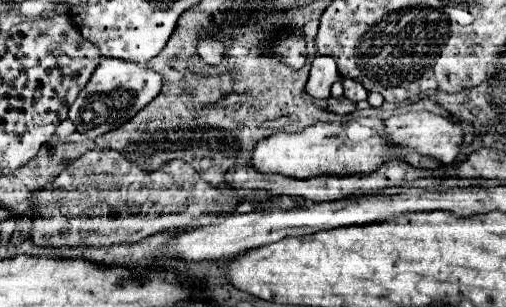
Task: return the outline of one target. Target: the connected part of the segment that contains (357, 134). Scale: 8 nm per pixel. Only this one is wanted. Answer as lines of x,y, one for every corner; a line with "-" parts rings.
357,117
343,123
315,123
297,133
275,133
255,143
251,151
251,165
259,173
279,173
287,177
315,177
315,175
351,175
351,173
369,173
375,171
389,159
399,159
409,165
437,169
441,167
439,161
421,159
413,151
393,151
385,143
383,135
383,121
371,117

